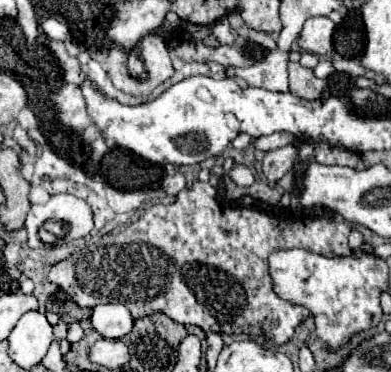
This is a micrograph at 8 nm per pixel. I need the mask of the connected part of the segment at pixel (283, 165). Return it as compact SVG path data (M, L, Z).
M293 145L269 151L263 159L263 173L269 181L279 181L297 163L297 159L299 157Z

